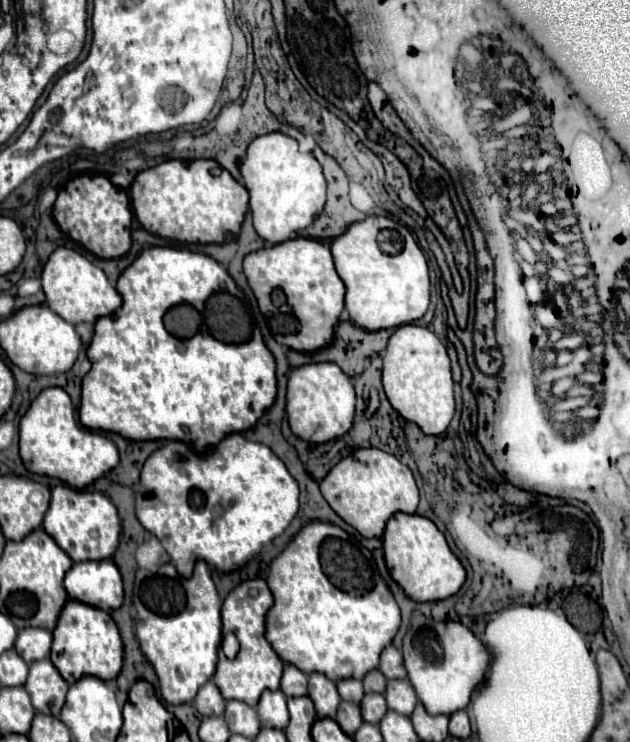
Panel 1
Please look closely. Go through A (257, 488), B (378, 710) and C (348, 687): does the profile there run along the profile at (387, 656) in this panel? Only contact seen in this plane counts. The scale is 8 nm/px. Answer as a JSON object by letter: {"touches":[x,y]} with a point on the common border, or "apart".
{"A":"apart","B":"apart","C":"apart"}

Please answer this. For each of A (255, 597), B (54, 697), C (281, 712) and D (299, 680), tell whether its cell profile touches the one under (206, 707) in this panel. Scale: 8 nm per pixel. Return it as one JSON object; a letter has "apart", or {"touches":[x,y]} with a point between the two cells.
{"A":{"touches":[219,690]},"B":"apart","C":"apart","D":"apart"}

